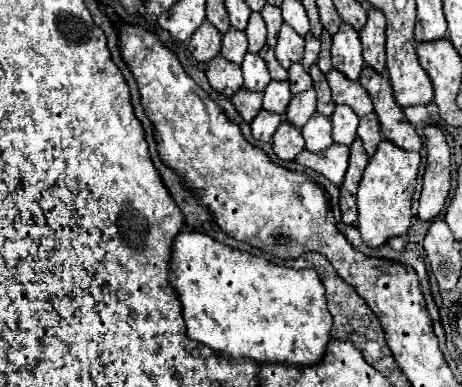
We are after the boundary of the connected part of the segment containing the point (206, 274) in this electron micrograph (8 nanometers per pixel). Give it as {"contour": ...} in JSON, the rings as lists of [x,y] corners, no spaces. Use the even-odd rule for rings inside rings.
{"contour":[[[180,231],[172,243],[170,285],[182,303],[186,335],[230,357],[248,357],[258,363],[314,365],[324,357],[330,341],[332,315],[326,309],[324,285],[312,269],[288,269],[262,257],[232,249],[198,231]]]}

